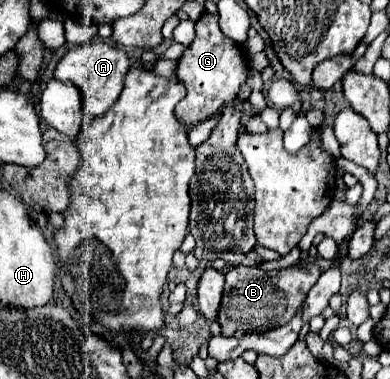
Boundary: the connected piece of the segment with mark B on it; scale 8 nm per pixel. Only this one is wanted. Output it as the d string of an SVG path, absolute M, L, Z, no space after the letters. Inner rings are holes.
M308 263L308 267L288 267L264 271L260 267L234 265L226 273L226 285L222 293L222 303L218 309L218 323L222 325L224 337L234 337L236 327L244 333L266 333L268 329L278 329L286 325L300 309L310 287L320 277L320 265ZM280 295L284 301L280 301Z

